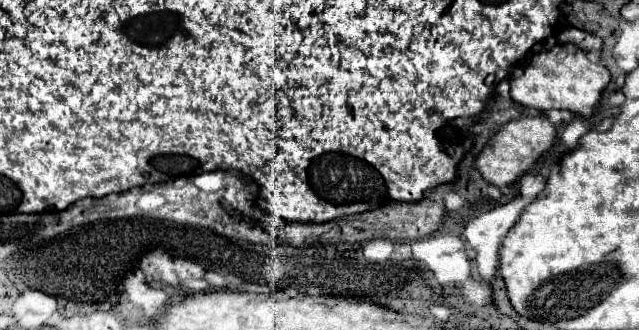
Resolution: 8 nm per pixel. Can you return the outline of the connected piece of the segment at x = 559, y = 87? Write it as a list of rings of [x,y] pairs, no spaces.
[[[555,44],[549,52],[541,50],[529,56],[523,64],[523,74],[511,76],[511,98],[523,106],[549,110],[563,108],[579,116],[591,116],[599,104],[601,90],[609,84],[609,72],[603,64],[589,62],[587,54],[575,44]]]

